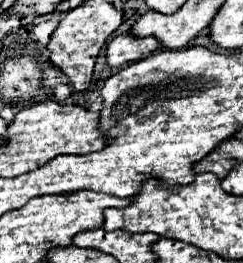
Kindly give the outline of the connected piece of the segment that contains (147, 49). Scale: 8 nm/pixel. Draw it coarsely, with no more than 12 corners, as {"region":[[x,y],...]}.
{"region":[[117,36],[107,46],[107,64],[121,68],[155,52],[153,36]]}

